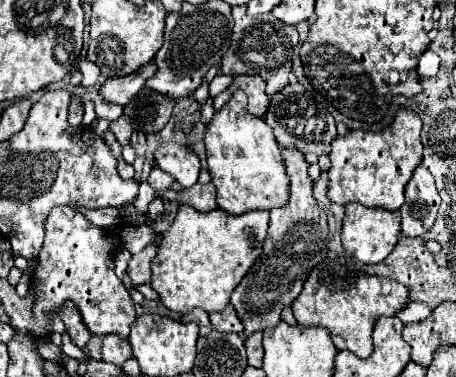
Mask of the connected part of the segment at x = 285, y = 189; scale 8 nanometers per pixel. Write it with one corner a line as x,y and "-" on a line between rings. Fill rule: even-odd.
235,91
229,103
219,109
205,131
207,165
217,187
217,205
225,213
243,215
255,209
285,207
289,201
289,177
271,127
259,117
249,115
247,95

